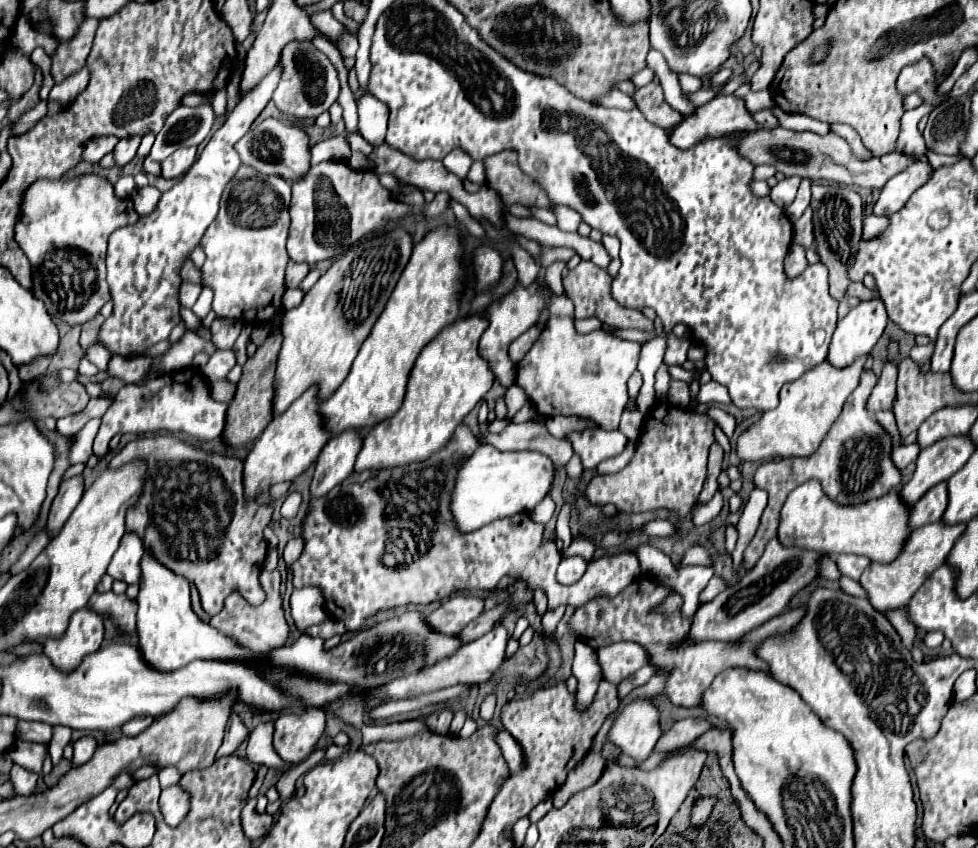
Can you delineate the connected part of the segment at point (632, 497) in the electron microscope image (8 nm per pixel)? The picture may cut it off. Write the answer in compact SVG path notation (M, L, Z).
M663 402L655 404L653 410L645 416L645 432L639 438L637 452L629 466L611 476L595 476L589 482L585 498L591 504L611 502L621 514L663 508L677 516L677 524L689 516L689 510L697 502L705 482L707 454L709 446L715 442L715 424L705 414L687 412L683 408L667 408L669 406Z

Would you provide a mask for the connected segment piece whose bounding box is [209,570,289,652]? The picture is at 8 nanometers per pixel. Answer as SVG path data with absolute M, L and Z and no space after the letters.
M273 570L273 572L261 572L261 588L265 592L265 602L259 604L259 606L251 606L247 604L237 592L229 594L227 600L225 600L225 606L219 614L215 614L209 624L213 628L217 628L223 636L229 636L233 638L239 646L251 650L251 652L269 652L273 648L279 648L285 644L287 640L287 634L289 634L289 626L285 622L285 616L283 616L283 606L281 606L281 592L279 592L279 584L281 584L281 574L279 570Z

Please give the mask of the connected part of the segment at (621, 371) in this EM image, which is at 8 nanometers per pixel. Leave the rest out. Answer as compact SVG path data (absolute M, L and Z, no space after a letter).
M551 316L539 340L517 364L515 382L525 390L535 404L535 410L543 416L577 414L591 418L605 430L613 430L629 402L627 380L637 370L639 348L637 342L623 340L603 330L577 334L573 318Z

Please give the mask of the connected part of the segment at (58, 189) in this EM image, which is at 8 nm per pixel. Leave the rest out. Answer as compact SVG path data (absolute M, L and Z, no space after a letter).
M79 174L73 178L59 178L59 180L37 180L33 182L23 198L21 198L21 214L17 222L17 242L21 250L27 254L31 262L31 280L33 280L33 294L43 300L47 312L61 322L75 326L85 324L91 320L105 302L109 302L109 286L105 282L105 250L107 238L113 230L135 224L139 214L133 208L131 198L119 200L113 194L113 184L97 174Z

